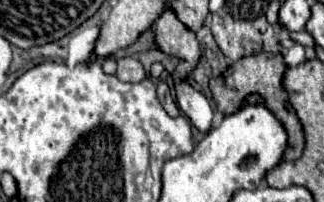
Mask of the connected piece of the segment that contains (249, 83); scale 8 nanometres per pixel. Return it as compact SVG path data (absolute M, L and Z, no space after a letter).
M257 53L257 55L251 55L251 57L243 57L235 65L227 67L219 77L209 81L209 87L211 87L211 93L213 93L213 101L217 105L217 111L221 115L235 113L235 109L239 109L239 105L243 105L243 101L251 93L259 93L259 97L263 97L263 105L267 105L267 109L271 109L271 113L275 113L275 117L279 117L281 125L287 129L287 149L283 153L283 161L295 161L303 153L305 137L303 137L303 127L301 127L297 115L291 113L291 109L289 109L287 93L281 87L283 71L285 71L285 63L283 63L281 55Z

